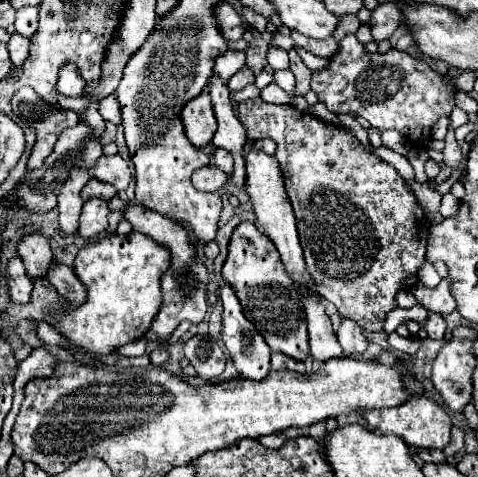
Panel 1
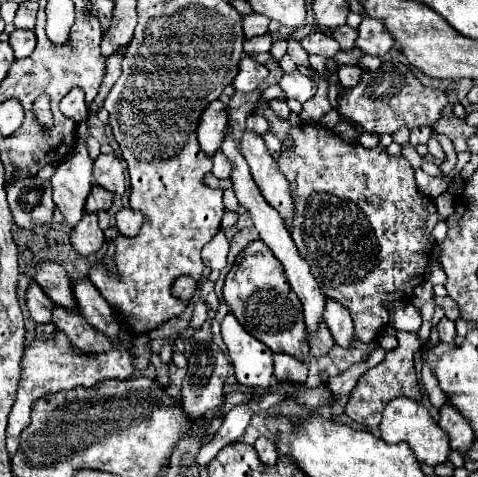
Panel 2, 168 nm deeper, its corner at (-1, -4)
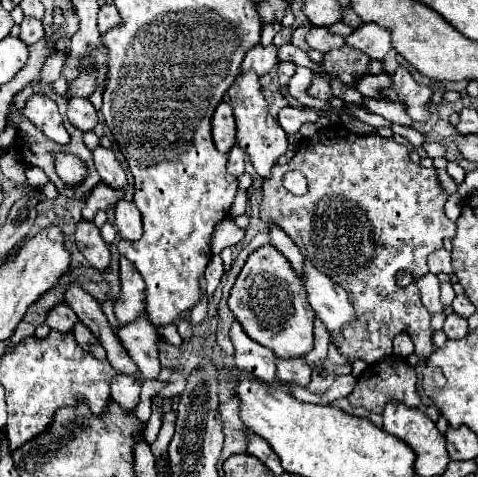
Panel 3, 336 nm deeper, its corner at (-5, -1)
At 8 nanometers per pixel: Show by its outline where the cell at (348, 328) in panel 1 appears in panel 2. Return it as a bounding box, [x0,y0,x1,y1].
[322,298,354,346]

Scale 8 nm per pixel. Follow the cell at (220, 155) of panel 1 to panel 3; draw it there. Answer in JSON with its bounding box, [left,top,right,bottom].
[226,145,244,177]

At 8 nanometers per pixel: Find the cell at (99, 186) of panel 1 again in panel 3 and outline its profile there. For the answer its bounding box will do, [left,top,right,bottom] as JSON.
[82,183,124,221]

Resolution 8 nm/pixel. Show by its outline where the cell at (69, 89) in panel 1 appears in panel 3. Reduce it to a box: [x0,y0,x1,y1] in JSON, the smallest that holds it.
[68,97,98,131]

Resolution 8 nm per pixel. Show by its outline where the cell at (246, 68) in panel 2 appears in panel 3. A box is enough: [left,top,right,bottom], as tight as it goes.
[242,45,278,77]

